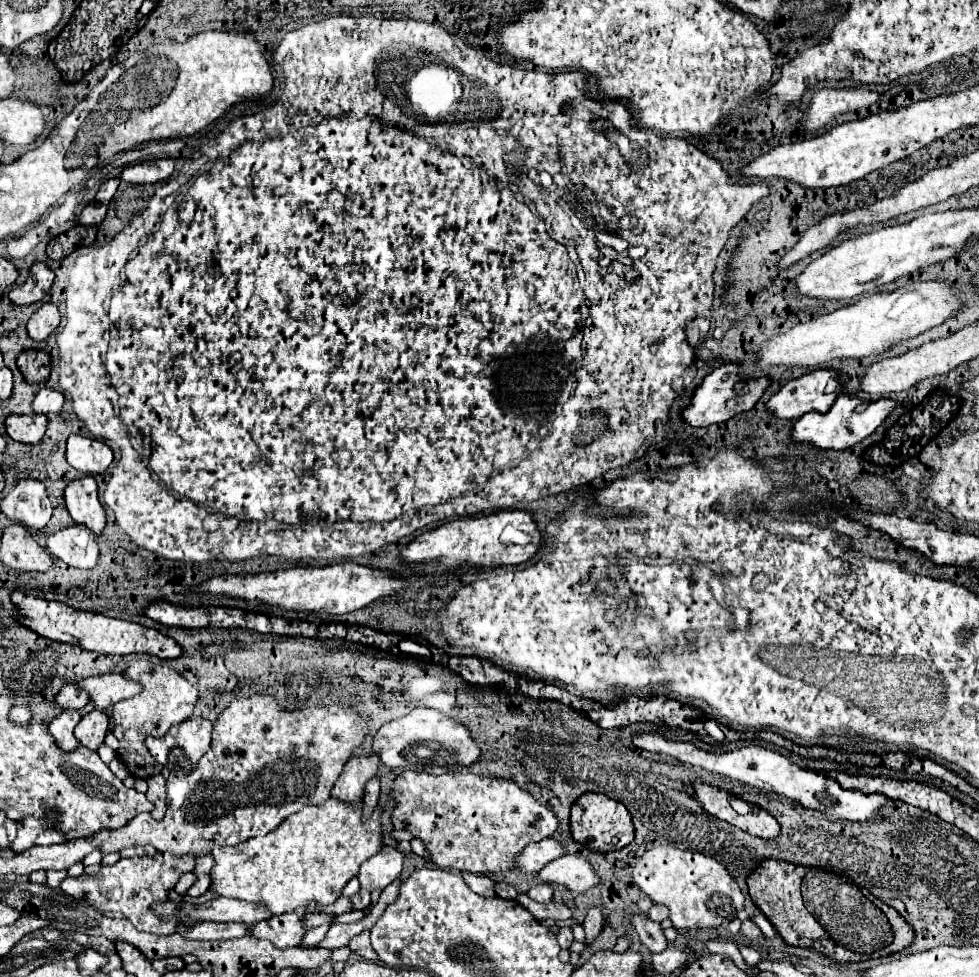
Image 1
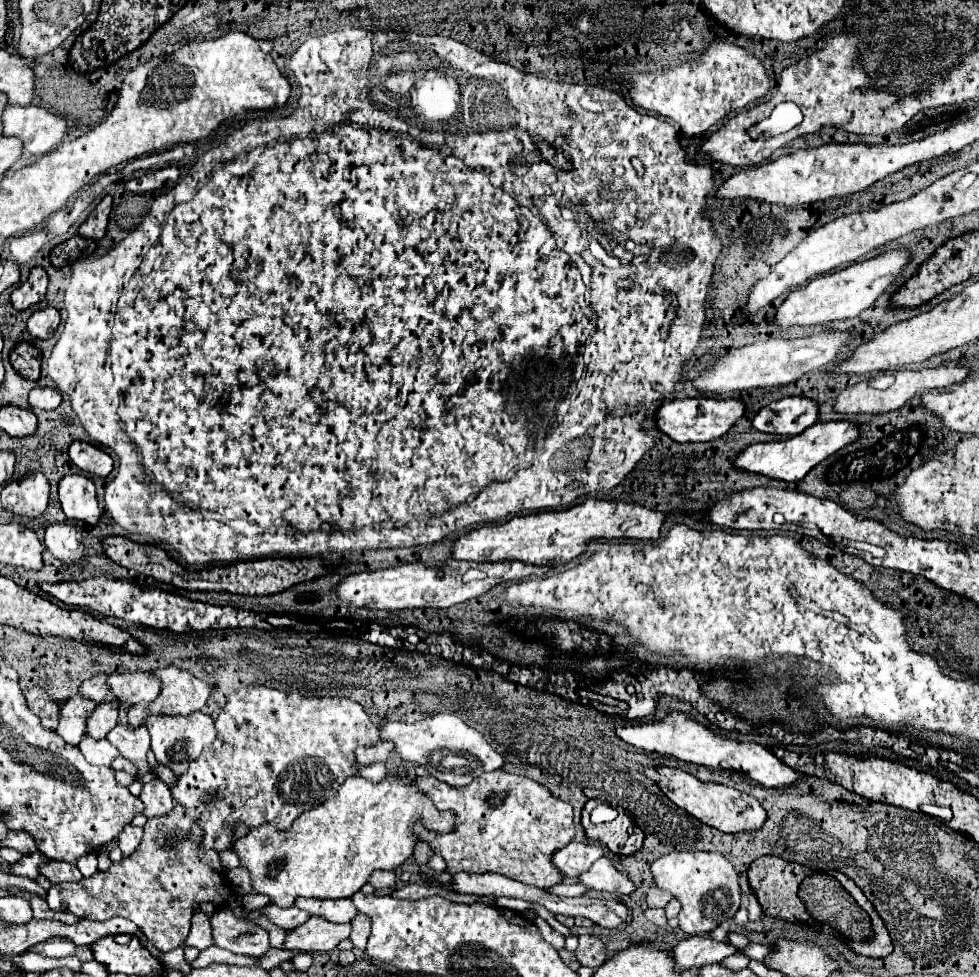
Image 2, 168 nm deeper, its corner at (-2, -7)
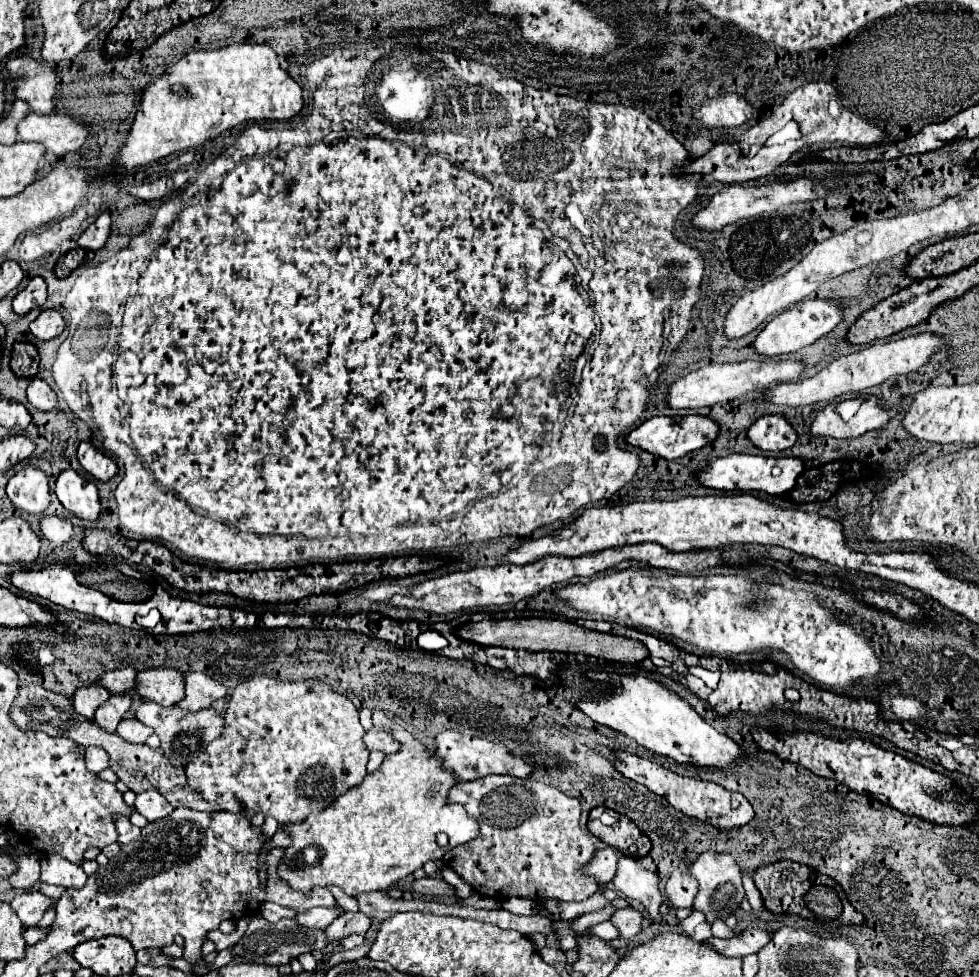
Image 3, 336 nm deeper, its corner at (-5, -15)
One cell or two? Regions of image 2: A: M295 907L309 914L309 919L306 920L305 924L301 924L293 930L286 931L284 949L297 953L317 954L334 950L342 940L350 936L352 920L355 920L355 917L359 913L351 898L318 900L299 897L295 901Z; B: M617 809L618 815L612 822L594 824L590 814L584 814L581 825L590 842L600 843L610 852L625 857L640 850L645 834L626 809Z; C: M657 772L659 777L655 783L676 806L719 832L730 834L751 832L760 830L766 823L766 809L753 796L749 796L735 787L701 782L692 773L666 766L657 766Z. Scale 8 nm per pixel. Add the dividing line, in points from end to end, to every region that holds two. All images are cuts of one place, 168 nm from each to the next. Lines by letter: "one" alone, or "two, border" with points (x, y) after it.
A: two, border (309, 917), (319, 915), (332, 922), (350, 923)
B: one
C: one

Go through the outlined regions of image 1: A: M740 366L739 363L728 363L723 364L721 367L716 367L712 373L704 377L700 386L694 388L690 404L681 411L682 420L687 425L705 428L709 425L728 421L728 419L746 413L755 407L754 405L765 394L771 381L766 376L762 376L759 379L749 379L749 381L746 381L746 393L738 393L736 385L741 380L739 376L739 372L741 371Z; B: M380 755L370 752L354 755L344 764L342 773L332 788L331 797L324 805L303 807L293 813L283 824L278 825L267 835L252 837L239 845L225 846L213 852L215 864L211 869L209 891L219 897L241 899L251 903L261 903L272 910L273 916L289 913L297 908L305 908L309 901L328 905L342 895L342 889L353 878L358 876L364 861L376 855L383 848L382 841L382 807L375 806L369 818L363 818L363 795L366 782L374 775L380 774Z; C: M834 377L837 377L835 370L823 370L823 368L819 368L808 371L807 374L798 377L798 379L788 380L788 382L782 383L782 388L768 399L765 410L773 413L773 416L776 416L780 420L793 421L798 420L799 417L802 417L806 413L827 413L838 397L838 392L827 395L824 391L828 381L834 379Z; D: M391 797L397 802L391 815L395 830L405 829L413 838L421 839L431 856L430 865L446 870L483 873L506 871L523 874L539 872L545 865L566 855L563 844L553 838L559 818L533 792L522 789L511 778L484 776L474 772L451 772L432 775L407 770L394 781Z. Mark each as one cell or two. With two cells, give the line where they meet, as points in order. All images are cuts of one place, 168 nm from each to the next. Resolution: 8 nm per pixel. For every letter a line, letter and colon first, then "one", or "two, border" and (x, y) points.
A: one
B: two, border (331, 796), (352, 803), (358, 798), (362, 798)
C: one
D: two, border (552, 836), (550, 835), (529, 844), (515, 858), (516, 866), (513, 870)

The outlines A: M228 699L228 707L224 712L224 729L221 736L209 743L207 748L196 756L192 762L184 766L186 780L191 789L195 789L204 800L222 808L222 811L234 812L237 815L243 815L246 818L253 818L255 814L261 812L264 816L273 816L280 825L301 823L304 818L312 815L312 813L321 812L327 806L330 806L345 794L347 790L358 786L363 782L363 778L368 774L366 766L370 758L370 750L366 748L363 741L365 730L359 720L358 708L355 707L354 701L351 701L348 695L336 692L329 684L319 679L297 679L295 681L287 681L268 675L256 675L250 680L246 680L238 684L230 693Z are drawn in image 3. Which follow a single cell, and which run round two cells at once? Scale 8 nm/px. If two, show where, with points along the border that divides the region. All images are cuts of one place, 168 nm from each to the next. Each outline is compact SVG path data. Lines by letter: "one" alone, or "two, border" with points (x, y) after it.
A: one

